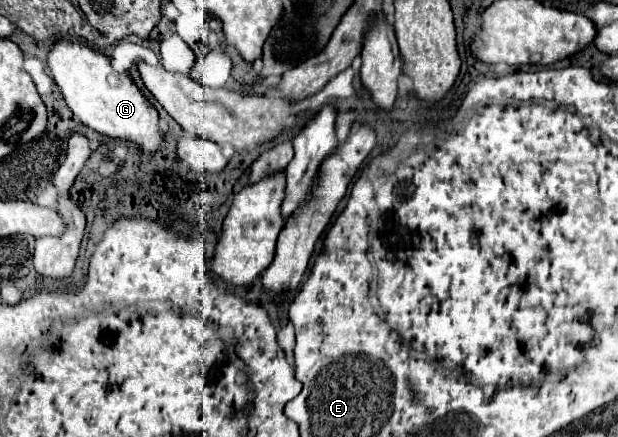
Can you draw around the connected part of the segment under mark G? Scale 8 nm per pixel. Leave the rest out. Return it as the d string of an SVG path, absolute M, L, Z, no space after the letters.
M57 39L51 43L47 53L47 69L59 87L65 103L73 115L93 131L99 131L111 139L123 139L137 143L143 151L157 151L161 147L159 117L155 107L143 97L139 87L131 81L129 75L117 73L109 57L69 39Z

